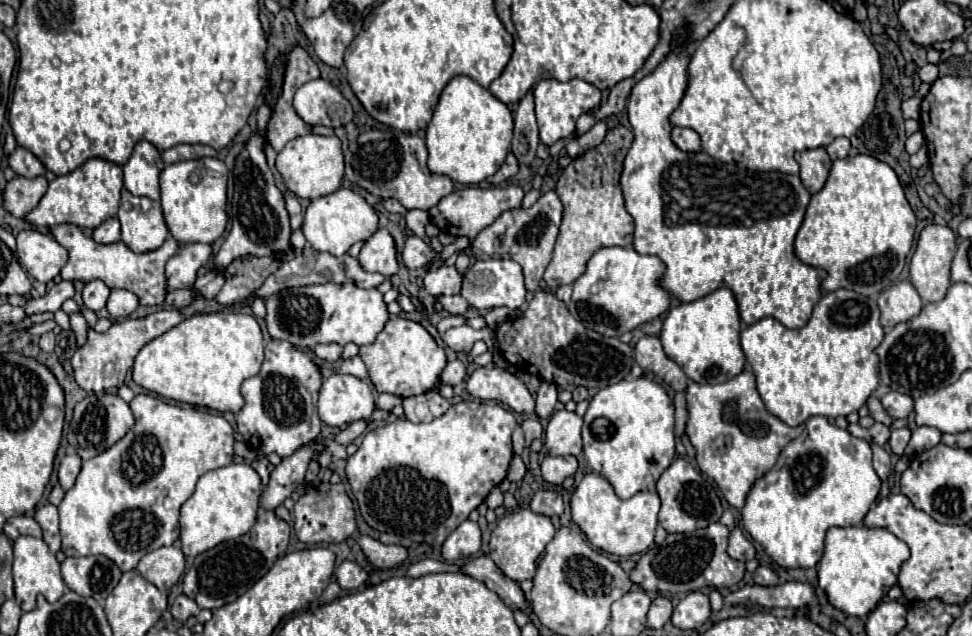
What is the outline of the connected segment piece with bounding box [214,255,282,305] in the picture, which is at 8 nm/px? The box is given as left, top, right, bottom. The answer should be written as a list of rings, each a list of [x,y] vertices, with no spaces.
[[[246,255],[246,257],[232,261],[230,279],[228,279],[228,267],[226,267],[224,269],[226,283],[222,285],[222,289],[214,297],[214,301],[218,301],[220,305],[230,305],[230,303],[236,303],[236,301],[248,297],[266,281],[266,277],[270,277],[270,273],[278,271],[280,265],[282,265],[280,257]]]

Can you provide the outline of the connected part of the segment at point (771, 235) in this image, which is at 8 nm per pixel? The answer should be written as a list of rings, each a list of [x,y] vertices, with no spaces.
[[[686,33],[682,41],[674,43],[654,73],[642,77],[628,97],[626,109],[634,141],[624,159],[620,185],[626,209],[636,223],[634,249],[638,253],[656,255],[666,263],[662,285],[680,301],[696,301],[720,287],[728,287],[736,295],[738,309],[746,325],[764,317],[774,317],[788,329],[800,329],[810,321],[814,305],[822,299],[820,285],[826,279],[824,269],[810,267],[794,255],[794,237],[802,225],[810,193],[796,175],[748,171],[736,163],[722,163],[708,153],[684,153],[674,145],[670,139],[672,125],[668,117],[680,105],[688,89],[688,65],[692,57],[688,53],[688,39],[690,33]]]

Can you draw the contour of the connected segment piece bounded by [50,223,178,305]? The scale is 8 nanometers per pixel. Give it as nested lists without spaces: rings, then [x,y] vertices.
[[[68,223],[54,225],[50,229],[50,233],[70,255],[66,267],[60,273],[62,279],[84,281],[84,283],[94,281],[94,279],[102,279],[110,289],[132,291],[140,299],[140,305],[164,305],[166,295],[168,295],[164,267],[166,267],[168,259],[178,249],[178,243],[176,243],[174,237],[168,237],[164,241],[164,245],[156,251],[134,253],[122,241],[116,241],[116,243],[110,243],[110,245],[98,245],[90,237],[86,237],[78,225],[68,225]]]

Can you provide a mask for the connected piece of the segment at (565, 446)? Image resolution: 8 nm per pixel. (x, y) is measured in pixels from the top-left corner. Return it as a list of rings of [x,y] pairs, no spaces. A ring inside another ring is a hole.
[[[566,409],[552,413],[546,427],[546,447],[550,455],[574,455],[582,453],[582,417]]]

